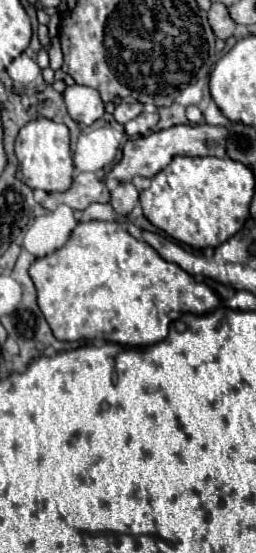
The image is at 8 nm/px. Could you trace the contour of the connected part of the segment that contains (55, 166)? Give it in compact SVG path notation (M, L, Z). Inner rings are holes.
M48 118L28 122L16 140L16 156L20 164L20 174L30 188L40 188L46 192L66 192L74 178L74 164L70 152L70 130L66 124L56 124Z

